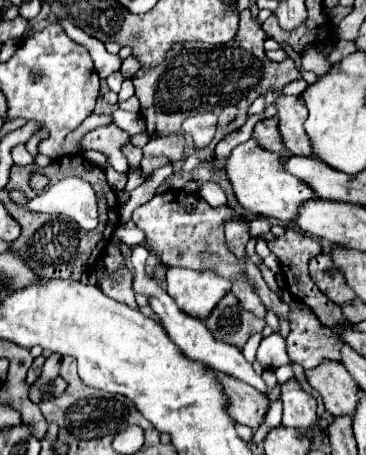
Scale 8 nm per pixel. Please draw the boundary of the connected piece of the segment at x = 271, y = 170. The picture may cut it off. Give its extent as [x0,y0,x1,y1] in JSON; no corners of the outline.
[226,140,318,224]

